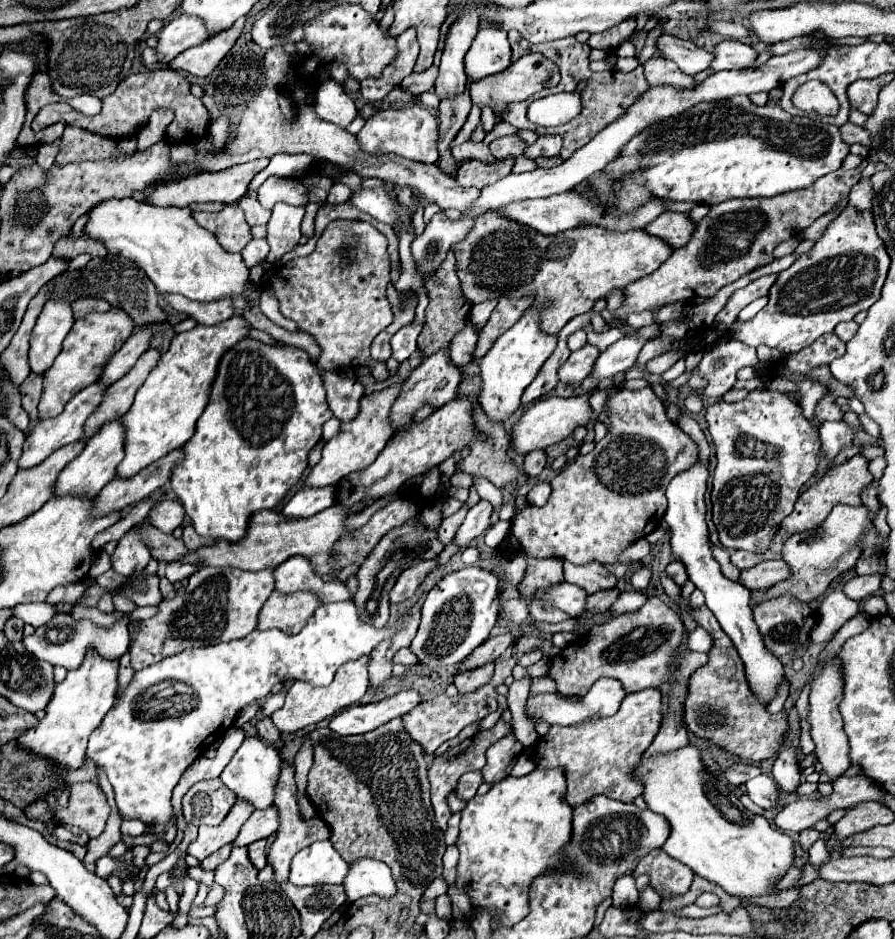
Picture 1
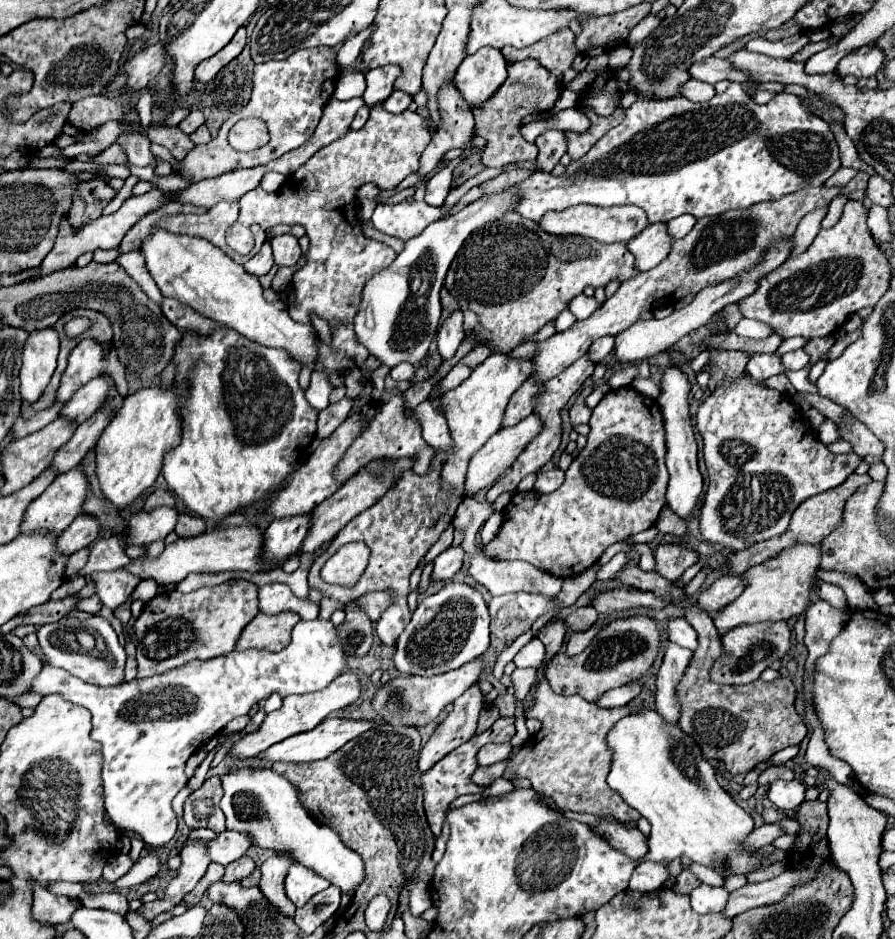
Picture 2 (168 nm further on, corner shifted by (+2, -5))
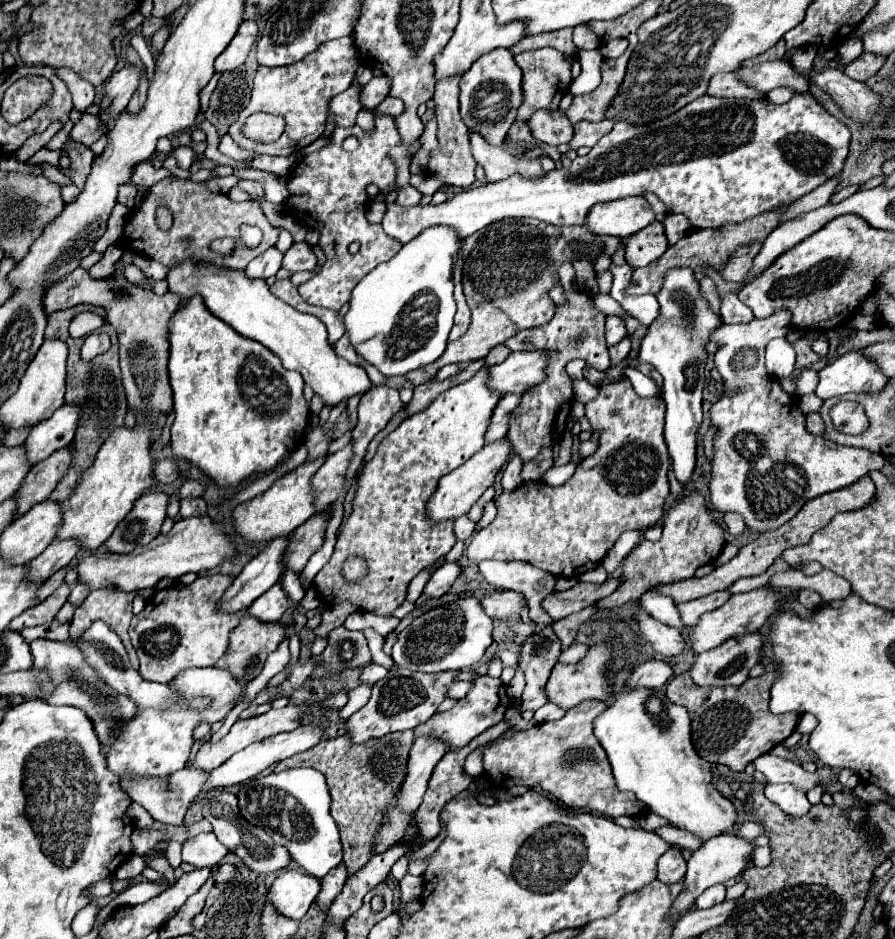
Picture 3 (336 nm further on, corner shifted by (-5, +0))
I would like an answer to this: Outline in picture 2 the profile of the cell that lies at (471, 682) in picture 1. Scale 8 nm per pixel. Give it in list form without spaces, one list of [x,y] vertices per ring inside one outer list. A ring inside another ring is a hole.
[[[471,686],[453,702],[453,710],[437,724],[435,732],[427,744],[419,750],[417,766],[425,774],[433,768],[437,760],[447,756],[451,750],[467,742],[477,730],[477,718],[483,708],[483,692],[477,686]]]

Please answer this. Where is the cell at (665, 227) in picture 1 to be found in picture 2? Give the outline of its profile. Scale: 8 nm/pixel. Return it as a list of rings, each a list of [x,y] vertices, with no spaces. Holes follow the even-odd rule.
[[[649,224],[637,238],[627,244],[629,252],[635,256],[635,268],[645,272],[657,266],[671,250],[671,238],[665,224]]]

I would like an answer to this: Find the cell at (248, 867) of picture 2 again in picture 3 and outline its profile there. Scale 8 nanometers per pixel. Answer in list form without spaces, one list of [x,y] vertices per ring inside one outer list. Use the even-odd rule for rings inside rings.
[[[222,863],[218,867],[218,873],[216,873],[216,883],[228,883],[236,871],[238,871],[238,867],[234,867],[230,863]]]

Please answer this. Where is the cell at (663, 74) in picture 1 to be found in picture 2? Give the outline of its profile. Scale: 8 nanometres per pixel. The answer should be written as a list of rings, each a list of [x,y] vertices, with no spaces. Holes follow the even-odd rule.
[[[689,80],[683,88],[681,88],[683,96],[687,100],[693,100],[693,102],[705,102],[705,100],[711,100],[715,96],[715,86],[713,84],[707,84],[707,82],[701,82],[701,80]]]

